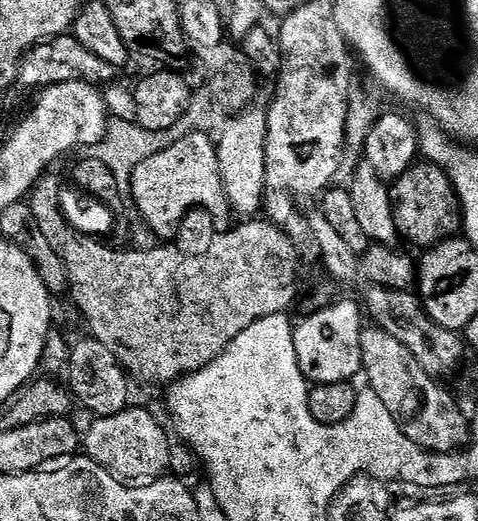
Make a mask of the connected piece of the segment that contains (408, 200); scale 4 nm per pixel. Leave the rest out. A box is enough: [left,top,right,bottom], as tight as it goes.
[390,159,462,245]

